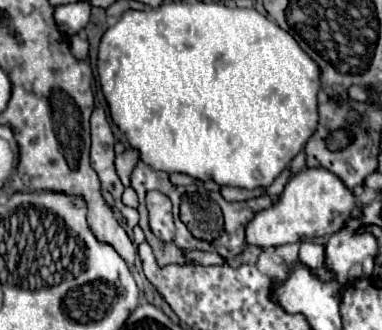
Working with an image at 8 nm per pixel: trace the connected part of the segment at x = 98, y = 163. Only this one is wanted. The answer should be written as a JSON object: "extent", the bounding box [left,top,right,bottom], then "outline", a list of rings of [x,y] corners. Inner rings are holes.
{"extent":[90,107,124,205],"outline":[[[102,107],[94,109],[90,125],[92,125],[92,167],[100,177],[102,189],[106,189],[114,197],[116,205],[120,205],[124,187],[114,169],[114,135],[108,125],[106,111]]]}

